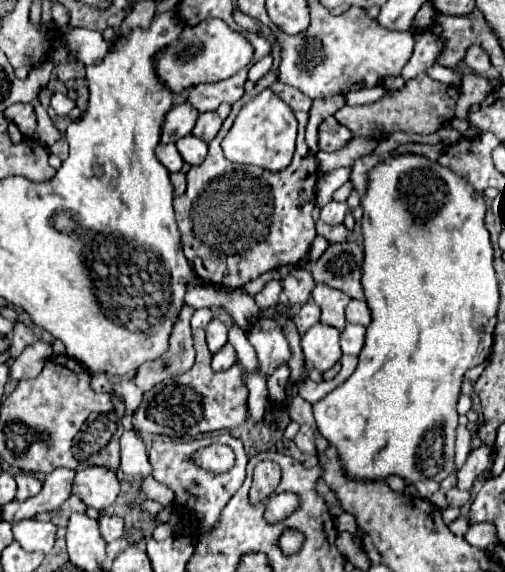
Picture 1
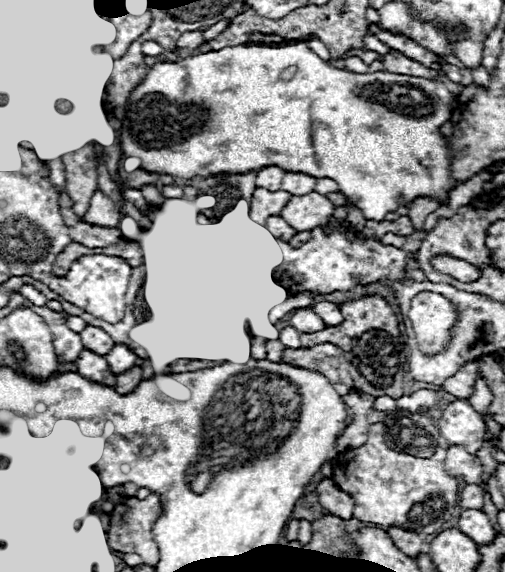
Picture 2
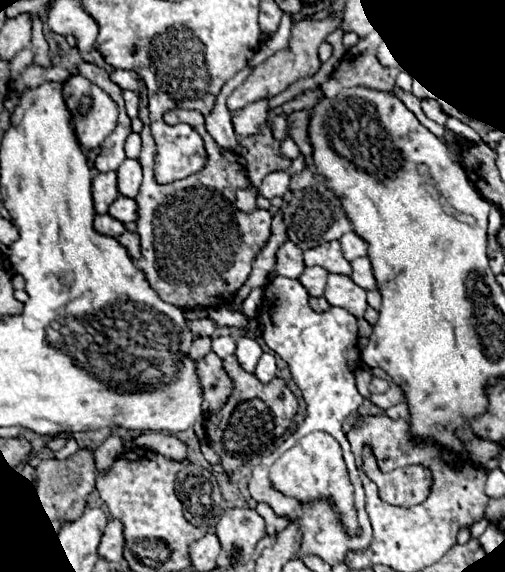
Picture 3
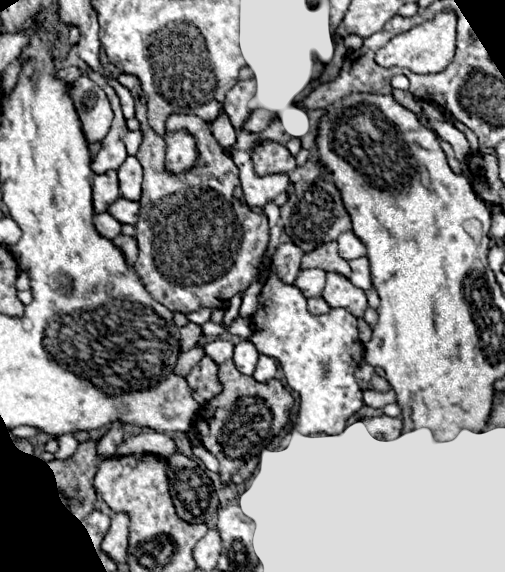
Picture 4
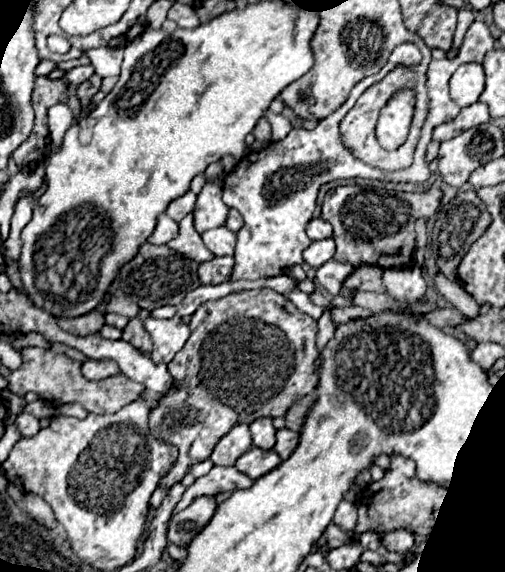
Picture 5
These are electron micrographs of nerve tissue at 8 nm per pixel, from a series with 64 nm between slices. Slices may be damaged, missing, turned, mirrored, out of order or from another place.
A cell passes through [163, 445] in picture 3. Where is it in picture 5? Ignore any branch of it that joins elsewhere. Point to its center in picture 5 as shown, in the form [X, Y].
[450, 290]

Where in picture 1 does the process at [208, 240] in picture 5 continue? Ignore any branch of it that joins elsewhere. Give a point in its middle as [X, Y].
[307, 315]

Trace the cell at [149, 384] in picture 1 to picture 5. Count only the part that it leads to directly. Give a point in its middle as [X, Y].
[366, 276]

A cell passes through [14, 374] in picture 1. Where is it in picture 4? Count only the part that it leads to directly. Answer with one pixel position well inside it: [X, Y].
[107, 449]

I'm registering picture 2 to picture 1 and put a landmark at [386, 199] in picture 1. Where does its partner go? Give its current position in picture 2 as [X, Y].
[158, 158]

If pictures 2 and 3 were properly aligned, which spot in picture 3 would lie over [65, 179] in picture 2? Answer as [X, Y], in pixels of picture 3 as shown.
[253, 70]

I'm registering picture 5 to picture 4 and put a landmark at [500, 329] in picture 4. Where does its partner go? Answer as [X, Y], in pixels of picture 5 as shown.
[148, 57]

